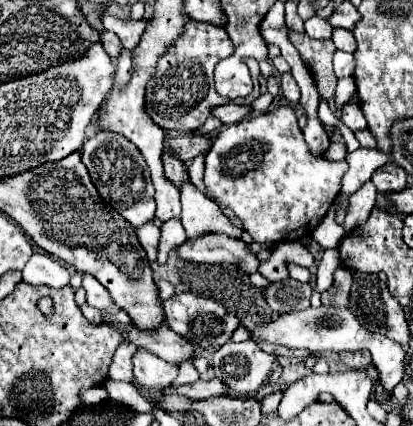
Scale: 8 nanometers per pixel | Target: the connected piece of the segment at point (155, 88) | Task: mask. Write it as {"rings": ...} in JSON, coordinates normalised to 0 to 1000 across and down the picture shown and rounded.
{"rings":[[[450,54],[446,82],[407,115],[402,134],[383,143],[383,162],[373,171],[368,195],[354,209],[354,261],[373,279],[378,293],[392,303],[426,303],[441,312],[475,308],[479,298],[494,293],[494,284],[508,275],[513,256],[528,246],[547,246],[567,239],[576,246],[608,244],[630,223],[630,157],[615,136],[596,136],[608,185],[613,192],[613,214],[593,230],[569,235],[533,228],[518,209],[518,157],[528,153],[533,138],[557,134],[567,124],[567,106],[538,63],[518,63],[508,54]]]}

